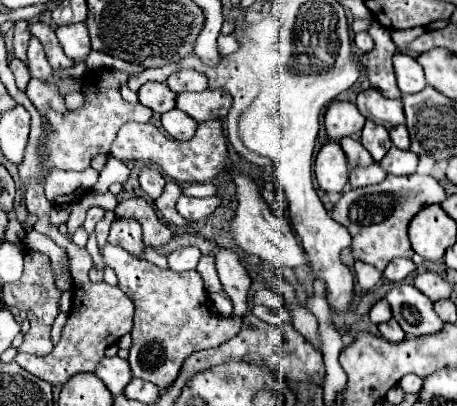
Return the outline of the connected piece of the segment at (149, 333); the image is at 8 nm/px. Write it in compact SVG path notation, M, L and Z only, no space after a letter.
M104 244L100 254L104 264L116 272L118 286L126 292L136 308L132 348L128 358L134 378L152 382L158 388L168 388L176 380L182 362L192 352L220 346L240 332L242 318L226 318L218 312L212 312L210 302L206 300L202 278L196 270L178 274L166 268L158 268L156 264L138 260L124 248L116 248L112 244Z

